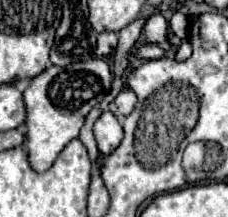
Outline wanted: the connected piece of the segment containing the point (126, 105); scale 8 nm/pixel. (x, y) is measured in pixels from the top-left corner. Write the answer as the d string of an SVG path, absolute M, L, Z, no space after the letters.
M123 90L111 104L109 104L109 110L115 114L115 116L129 116L133 110L135 110L135 104L137 104L137 96L133 90Z

